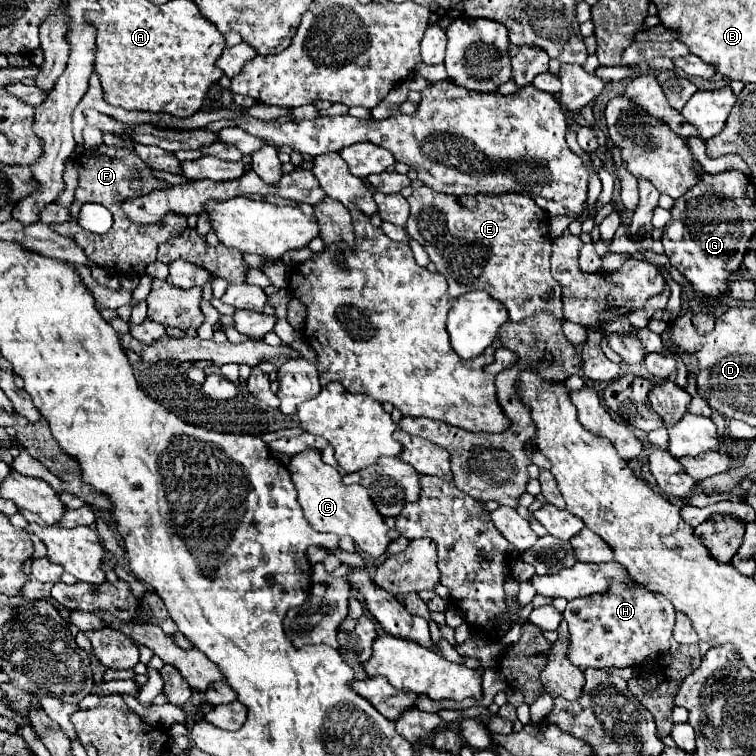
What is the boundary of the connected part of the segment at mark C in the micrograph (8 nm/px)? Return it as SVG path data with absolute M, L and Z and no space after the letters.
M306 449L302 453L296 453L290 459L288 471L292 473L292 481L298 489L298 501L304 509L304 519L310 523L312 529L336 533L338 537L348 535L360 547L362 553L370 555L376 561L388 557L388 547L392 543L392 539L388 537L388 527L384 523L384 517L374 507L368 491L362 485L358 483L350 487L344 485L342 475L334 467L322 463L320 451L316 449Z

